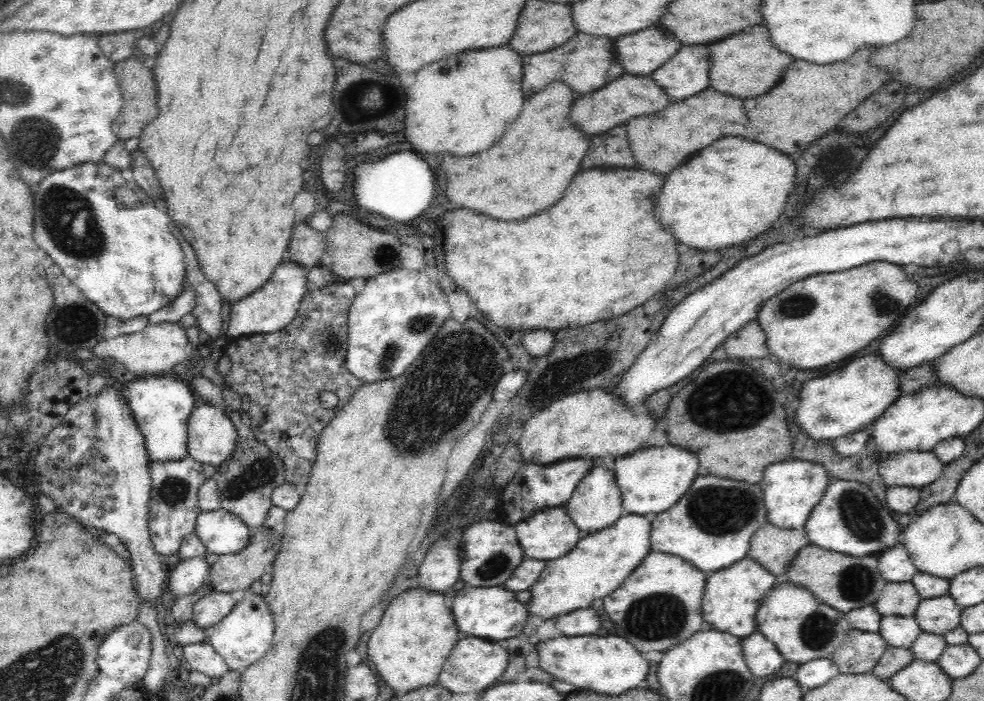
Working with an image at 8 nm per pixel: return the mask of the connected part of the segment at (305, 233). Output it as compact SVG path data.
M298 224L294 228L289 250L291 262L309 271L321 265L320 258L324 256L325 251L325 233L312 230L306 224Z

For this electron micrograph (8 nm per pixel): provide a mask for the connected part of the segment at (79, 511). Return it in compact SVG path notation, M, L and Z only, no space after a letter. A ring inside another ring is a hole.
M108 383L102 392L88 395L83 401L74 404L65 414L63 421L58 423L58 426L55 426L39 444L34 464L26 467L31 480L38 482L38 488L46 497L52 498L58 510L67 513L78 521L80 526L105 530L120 538L131 553L130 565L136 595L142 599L142 603L156 604L164 590L166 572L158 559L159 554L154 552L149 537L148 503L152 491L149 464L144 437L132 417L125 393L118 392Z

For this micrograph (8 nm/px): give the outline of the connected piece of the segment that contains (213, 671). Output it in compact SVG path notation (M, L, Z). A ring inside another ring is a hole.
M207 641L190 643L182 646L183 654L192 670L198 670L210 676L214 681L229 671L228 665L222 655Z

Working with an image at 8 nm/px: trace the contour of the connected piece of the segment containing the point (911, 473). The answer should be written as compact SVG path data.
M902 452L886 456L878 464L880 477L887 487L922 487L935 482L945 465L930 452Z

